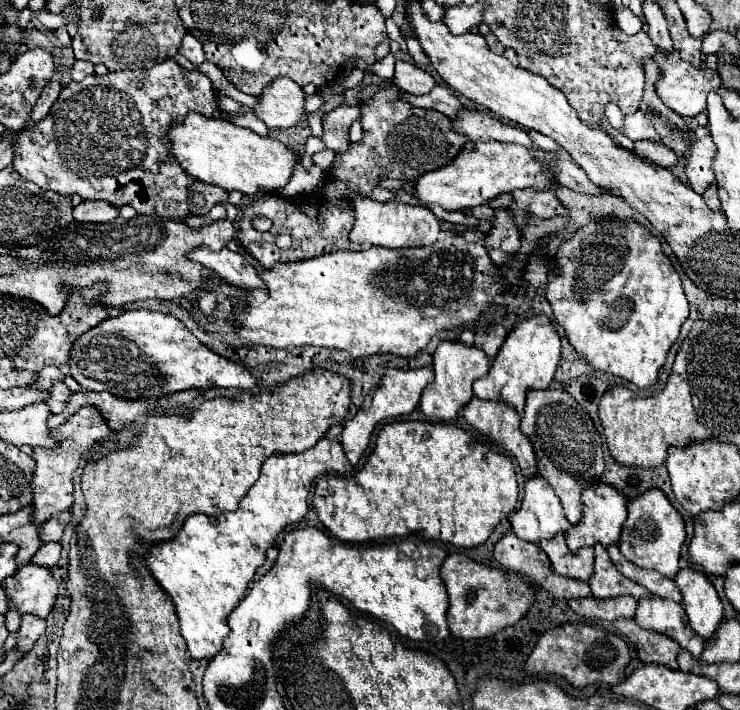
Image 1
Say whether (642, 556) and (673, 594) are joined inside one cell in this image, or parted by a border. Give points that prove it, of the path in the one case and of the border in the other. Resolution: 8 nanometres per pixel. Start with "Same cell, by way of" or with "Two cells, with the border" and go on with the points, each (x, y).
Two cells, with the border (617, 545), (620, 553), (628, 561), (636, 564), (636, 567), (657, 571), (660, 575), (674, 580)

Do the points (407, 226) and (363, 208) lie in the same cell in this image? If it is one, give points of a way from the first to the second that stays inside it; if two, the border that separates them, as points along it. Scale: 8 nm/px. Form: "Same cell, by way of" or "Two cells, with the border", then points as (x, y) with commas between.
Same cell, by way of (407, 230), (397, 230)

